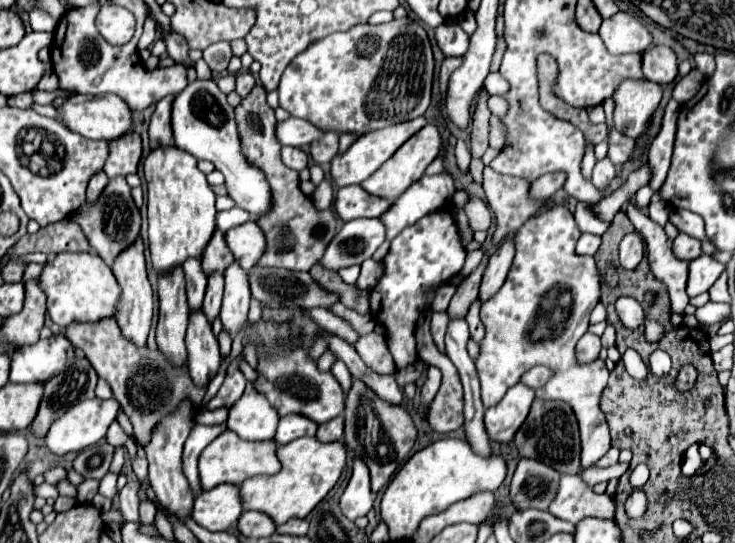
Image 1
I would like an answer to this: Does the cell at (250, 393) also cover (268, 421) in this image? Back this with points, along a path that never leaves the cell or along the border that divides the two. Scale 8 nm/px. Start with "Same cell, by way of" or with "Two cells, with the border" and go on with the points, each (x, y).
Same cell, by way of (260, 409)

